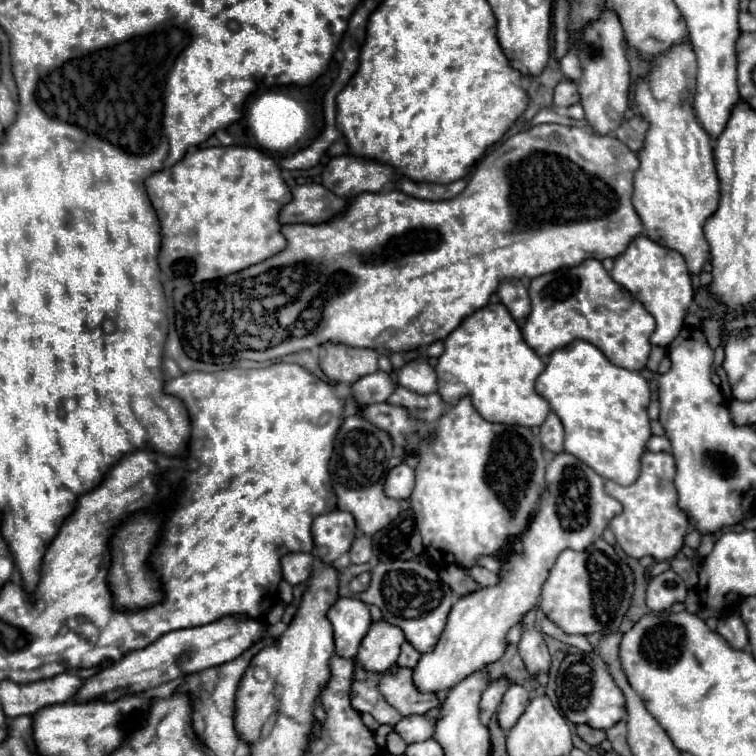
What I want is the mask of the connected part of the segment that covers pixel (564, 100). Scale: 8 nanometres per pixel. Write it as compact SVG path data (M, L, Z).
M563 80L557 88L555 88L555 98L553 98L553 106L571 106L577 104L577 88L573 82Z

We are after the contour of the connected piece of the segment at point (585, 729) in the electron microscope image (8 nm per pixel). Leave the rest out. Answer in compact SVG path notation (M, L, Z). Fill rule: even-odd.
M577 726L577 734L579 734L579 738L583 738L591 746L597 746L597 744L601 744L605 740L605 732L595 730L591 726Z

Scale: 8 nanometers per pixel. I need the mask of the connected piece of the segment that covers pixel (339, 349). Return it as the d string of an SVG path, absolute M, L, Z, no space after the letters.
M325 342L317 346L317 352L323 372L333 382L353 384L365 374L377 372L377 358L379 358L377 350Z

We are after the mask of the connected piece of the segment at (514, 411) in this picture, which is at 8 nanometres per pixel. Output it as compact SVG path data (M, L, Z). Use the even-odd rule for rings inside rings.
M489 304L465 318L457 330L445 338L445 352L437 362L439 394L453 406L461 394L469 394L475 410L489 422L541 426L549 414L549 404L535 390L535 380L545 370L545 362L529 350L521 328L509 310L499 304Z

